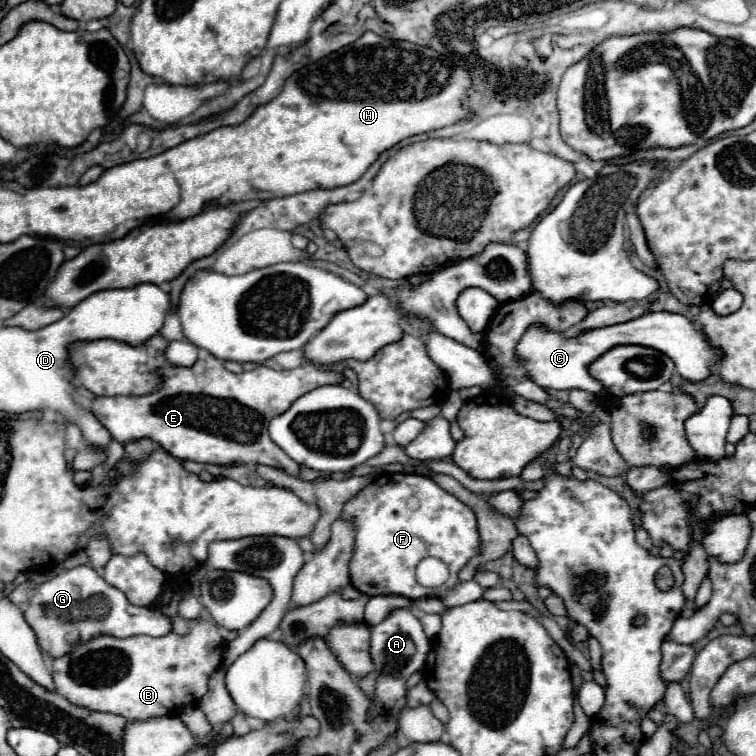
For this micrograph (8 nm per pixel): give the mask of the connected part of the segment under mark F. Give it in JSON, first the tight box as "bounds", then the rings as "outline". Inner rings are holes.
{"bounds":[339,474,479,600],"outline":[[[381,474],[377,480],[367,484],[351,500],[343,504],[343,512],[339,518],[347,520],[355,530],[355,550],[349,562],[351,584],[367,596],[399,594],[399,596],[407,596],[413,600],[427,598],[427,596],[439,596],[459,582],[457,580],[459,570],[479,550],[479,532],[477,532],[475,512],[463,502],[459,502],[453,494],[439,488],[431,478],[421,476],[421,474]],[[427,556],[435,556],[443,560],[449,568],[449,580],[439,588],[423,588],[415,580],[415,568]]]}

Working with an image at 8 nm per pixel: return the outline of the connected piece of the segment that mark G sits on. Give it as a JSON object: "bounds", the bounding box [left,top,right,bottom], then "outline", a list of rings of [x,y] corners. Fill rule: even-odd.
{"bounds":[23,566,173,658],"outline":[[[77,566],[37,586],[23,616],[33,628],[41,650],[51,658],[65,656],[75,648],[75,644],[83,644],[95,636],[165,636],[173,630],[171,618],[159,608],[133,606],[119,588],[107,584],[91,566]]]}

